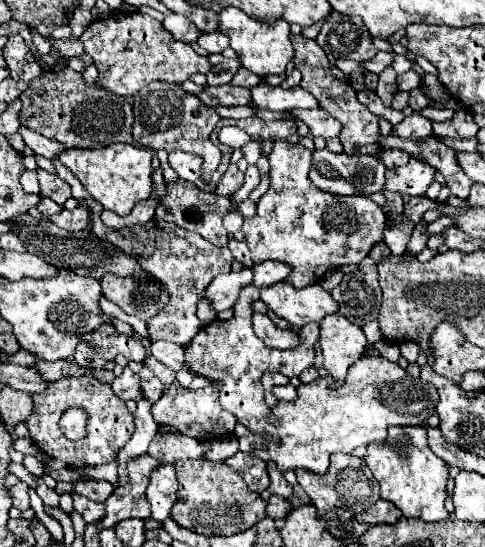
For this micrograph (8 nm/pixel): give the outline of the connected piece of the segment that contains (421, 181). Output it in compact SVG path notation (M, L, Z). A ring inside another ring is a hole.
M410 159L408 165L388 171L384 189L406 195L424 195L428 187L434 183L436 179L434 175L436 175L436 167L418 159Z

